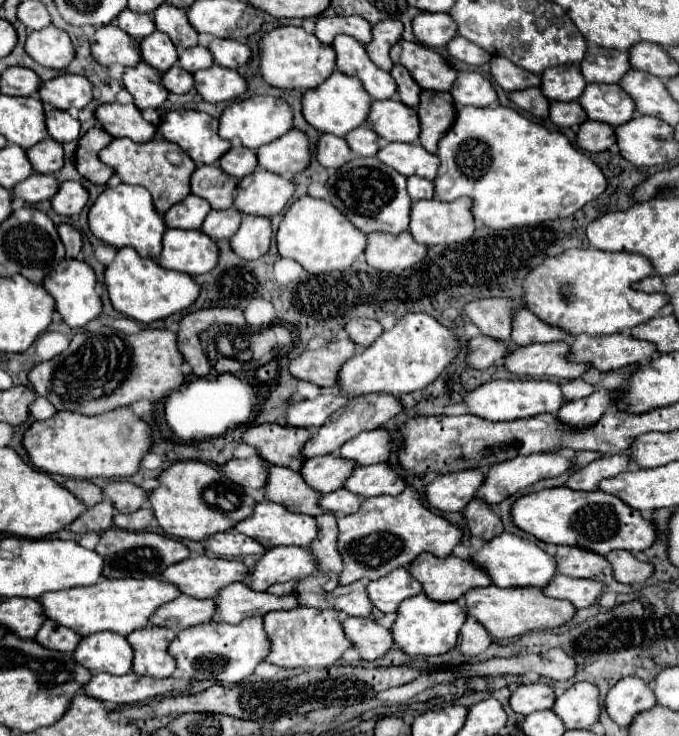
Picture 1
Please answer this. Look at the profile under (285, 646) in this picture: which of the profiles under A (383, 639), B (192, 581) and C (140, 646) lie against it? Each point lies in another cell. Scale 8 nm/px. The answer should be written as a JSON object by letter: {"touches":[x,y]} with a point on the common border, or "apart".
{"A":{"touches":[345,633]},"B":"apart","C":"apart"}

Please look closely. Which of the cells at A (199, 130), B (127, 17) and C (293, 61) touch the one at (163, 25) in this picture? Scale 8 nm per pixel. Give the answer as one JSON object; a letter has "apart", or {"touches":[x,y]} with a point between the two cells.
{"A":"apart","B":{"touches":[153,21]},"C":"apart"}

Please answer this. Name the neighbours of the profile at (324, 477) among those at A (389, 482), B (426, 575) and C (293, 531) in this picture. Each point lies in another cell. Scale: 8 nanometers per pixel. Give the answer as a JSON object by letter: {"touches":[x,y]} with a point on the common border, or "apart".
{"A":{"touches":[349,476]},"B":"apart","C":"apart"}

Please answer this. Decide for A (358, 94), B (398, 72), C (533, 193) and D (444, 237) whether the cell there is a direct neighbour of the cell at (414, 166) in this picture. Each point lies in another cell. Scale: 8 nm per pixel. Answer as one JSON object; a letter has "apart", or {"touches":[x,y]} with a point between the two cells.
{"A":"apart","B":"apart","C":{"touches":[438,166]},"D":"apart"}

